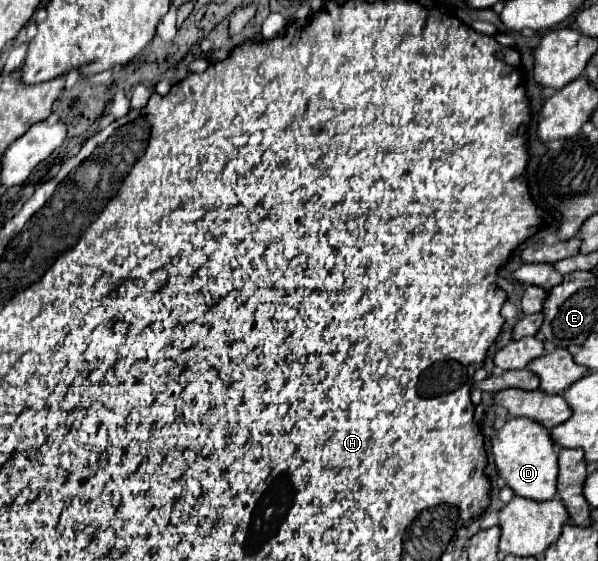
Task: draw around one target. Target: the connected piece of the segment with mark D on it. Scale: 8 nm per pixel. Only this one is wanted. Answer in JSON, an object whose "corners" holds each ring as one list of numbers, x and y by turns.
{"corners":[[511,418,491,438,491,454,495,458,497,474,515,492,515,496,523,496,537,502,555,498,557,448,551,440,549,430,545,430,543,426,537,426,537,422,529,422,529,418]]}

